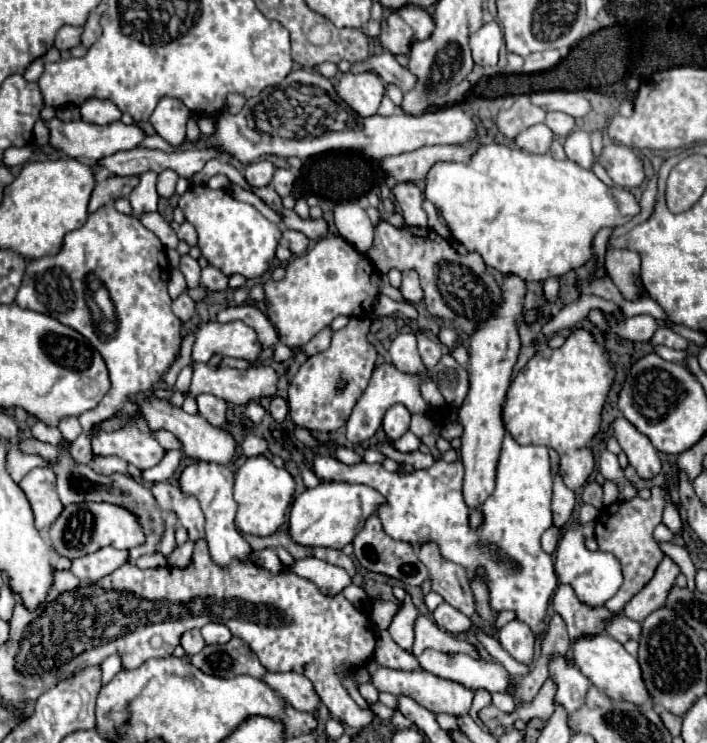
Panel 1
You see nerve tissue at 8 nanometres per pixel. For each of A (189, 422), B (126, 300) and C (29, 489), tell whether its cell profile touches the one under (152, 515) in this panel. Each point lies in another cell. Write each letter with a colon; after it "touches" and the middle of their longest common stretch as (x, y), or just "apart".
A: apart
B: touches (74, 460)
C: touches (56, 486)

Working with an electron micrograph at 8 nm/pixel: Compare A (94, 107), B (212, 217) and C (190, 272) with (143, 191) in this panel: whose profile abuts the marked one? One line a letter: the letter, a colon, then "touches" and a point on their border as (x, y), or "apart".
A: apart
B: apart
C: apart

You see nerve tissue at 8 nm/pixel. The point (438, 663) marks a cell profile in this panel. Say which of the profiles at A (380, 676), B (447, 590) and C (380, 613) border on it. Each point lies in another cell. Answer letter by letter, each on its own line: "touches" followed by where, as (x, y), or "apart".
A: touches (447, 678)
B: apart
C: apart

